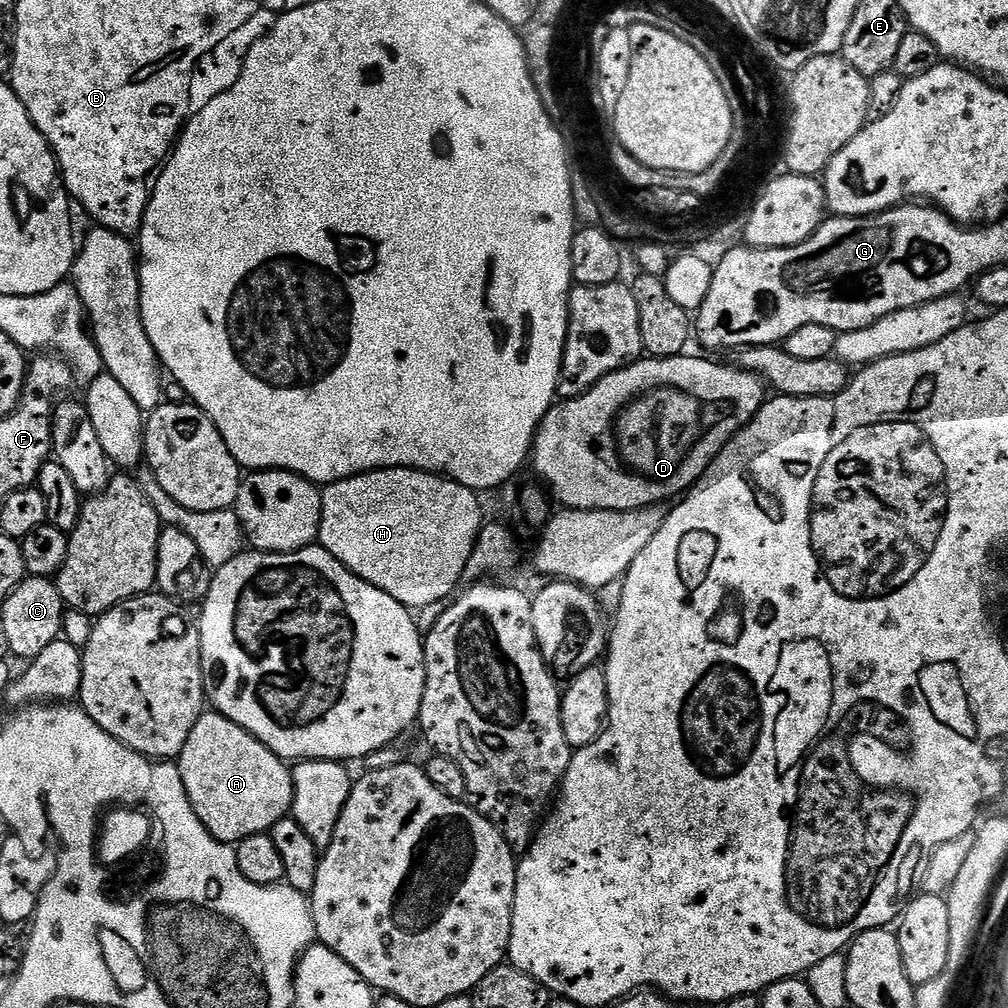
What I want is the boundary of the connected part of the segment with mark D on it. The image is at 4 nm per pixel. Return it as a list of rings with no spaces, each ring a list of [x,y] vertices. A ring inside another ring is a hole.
[[[688,355],[665,360],[641,358],[614,374],[606,374],[586,394],[553,403],[532,441],[530,468],[532,464],[544,479],[543,487],[555,503],[557,500],[565,509],[582,511],[634,511],[663,505],[666,502],[663,500],[687,493],[703,476],[717,454],[766,403],[766,385],[759,376],[739,366],[727,368]]]

